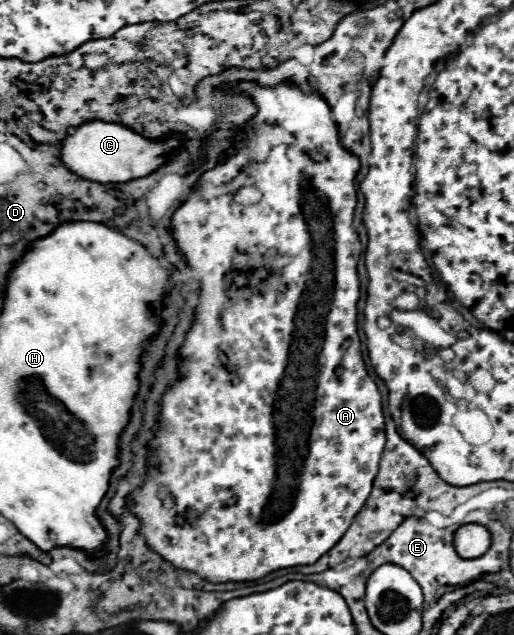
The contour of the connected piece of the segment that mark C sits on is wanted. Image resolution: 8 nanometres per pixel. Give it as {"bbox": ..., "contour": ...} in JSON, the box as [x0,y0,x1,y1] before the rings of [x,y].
{"bbox":[60,120,180,184],"contour":[[[90,120],[74,128],[74,132],[66,134],[66,138],[60,144],[60,160],[62,164],[66,164],[70,172],[82,176],[84,180],[94,180],[100,184],[116,184],[148,176],[160,164],[166,162],[166,156],[178,144],[180,136],[170,136],[166,140],[146,140],[144,136],[122,124]]]}

